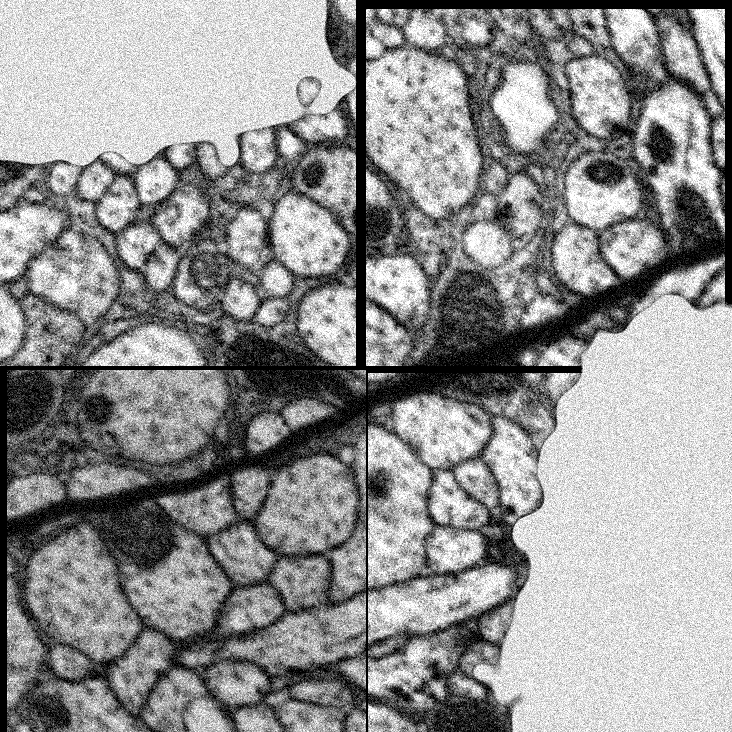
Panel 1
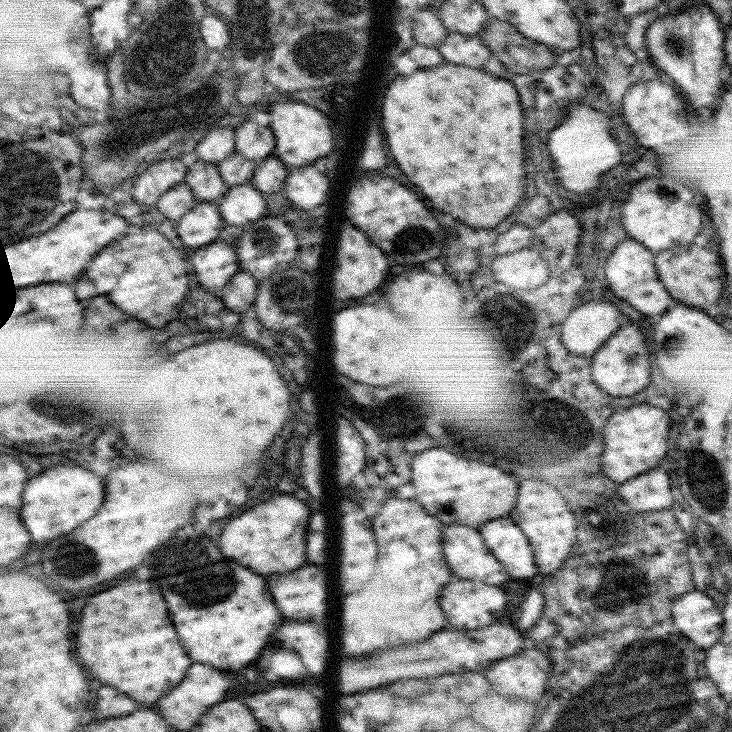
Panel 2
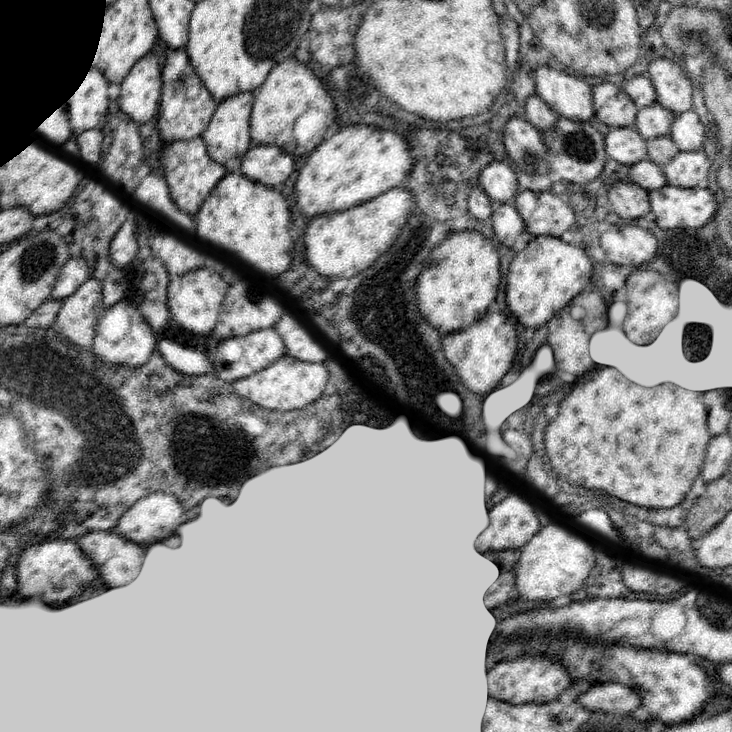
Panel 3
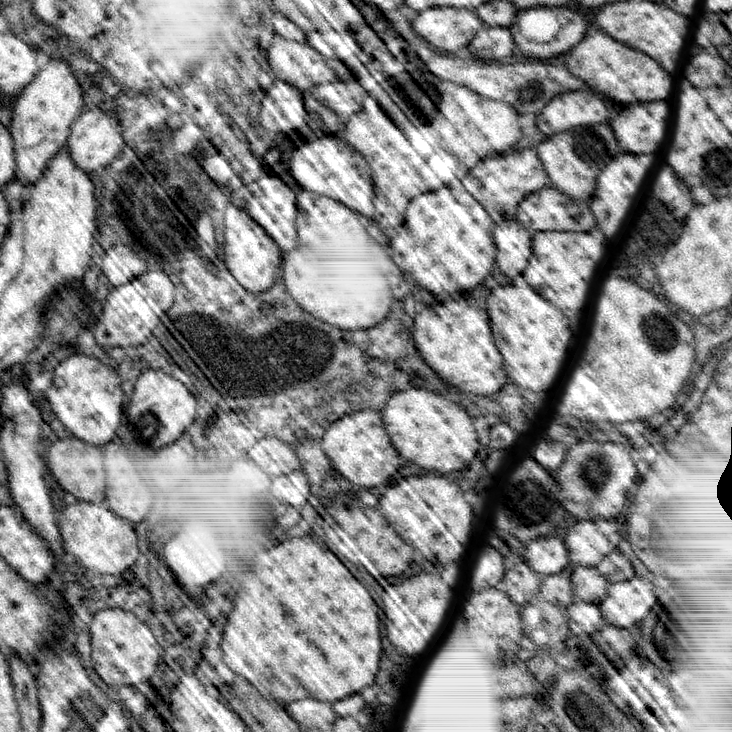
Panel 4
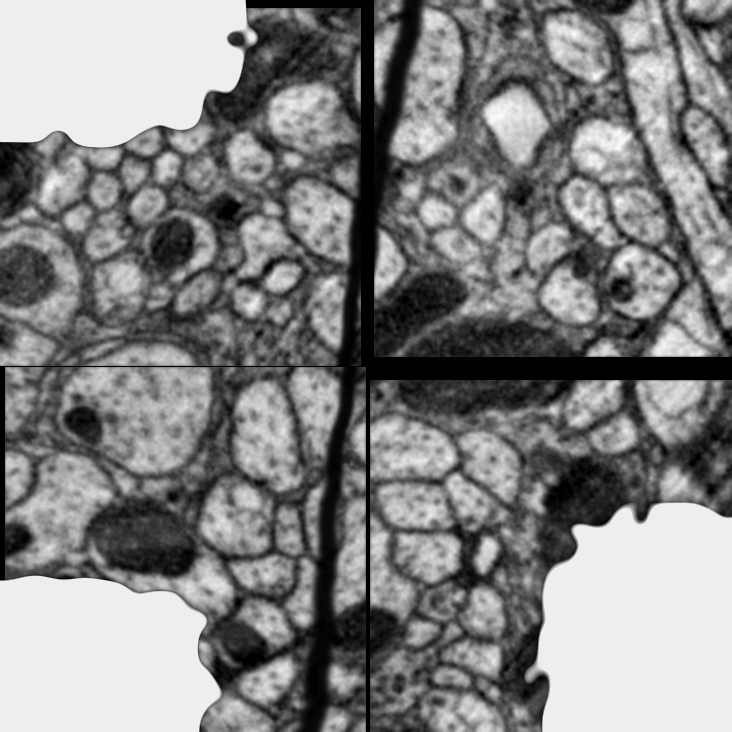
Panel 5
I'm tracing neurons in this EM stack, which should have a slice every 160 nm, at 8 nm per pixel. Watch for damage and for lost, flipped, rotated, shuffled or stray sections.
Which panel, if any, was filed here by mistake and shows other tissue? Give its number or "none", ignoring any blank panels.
none

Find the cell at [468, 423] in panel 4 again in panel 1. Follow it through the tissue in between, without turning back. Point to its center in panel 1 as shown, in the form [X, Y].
[350, 330]

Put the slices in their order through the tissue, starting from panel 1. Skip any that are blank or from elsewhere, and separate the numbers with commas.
1, 2, 3, 5, 4

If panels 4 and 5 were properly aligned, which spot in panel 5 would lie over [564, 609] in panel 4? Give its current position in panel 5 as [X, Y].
[120, 165]

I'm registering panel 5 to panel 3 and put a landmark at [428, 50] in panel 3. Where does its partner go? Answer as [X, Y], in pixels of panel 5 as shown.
[160, 401]

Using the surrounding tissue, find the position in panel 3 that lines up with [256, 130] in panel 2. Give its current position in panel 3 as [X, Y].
[701, 180]

